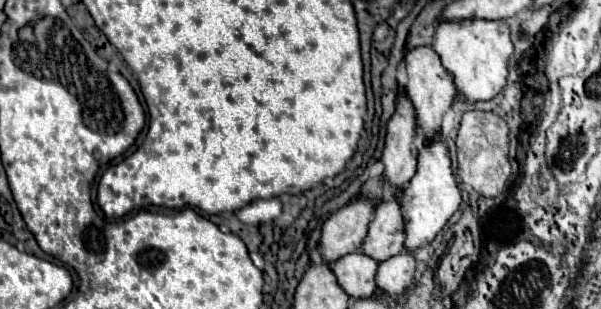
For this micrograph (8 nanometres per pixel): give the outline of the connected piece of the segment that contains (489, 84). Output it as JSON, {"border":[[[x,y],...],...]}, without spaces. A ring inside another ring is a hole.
{"border":[[[461,19],[437,25],[433,49],[441,55],[445,69],[453,75],[457,91],[469,101],[493,99],[507,81],[507,63],[513,53],[511,31],[505,19]]]}

